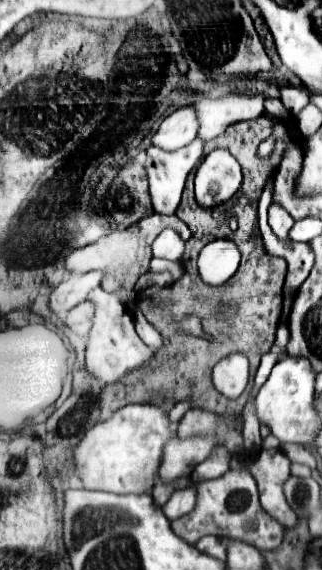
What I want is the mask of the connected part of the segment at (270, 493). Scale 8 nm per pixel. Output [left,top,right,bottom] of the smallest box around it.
[245,449,297,527]

